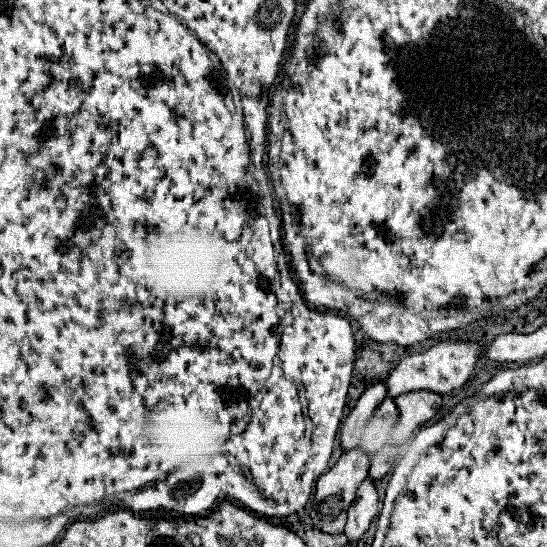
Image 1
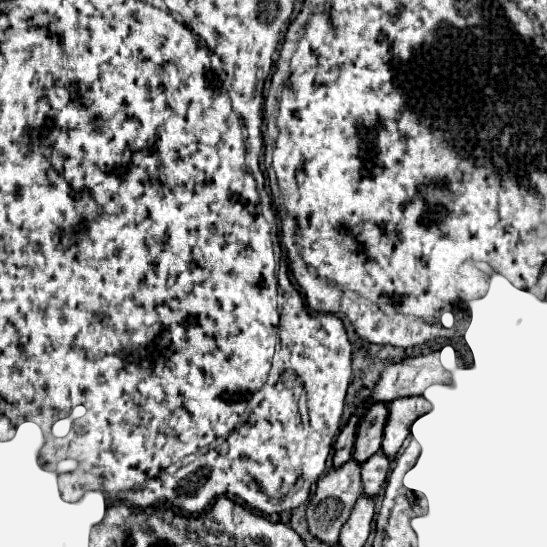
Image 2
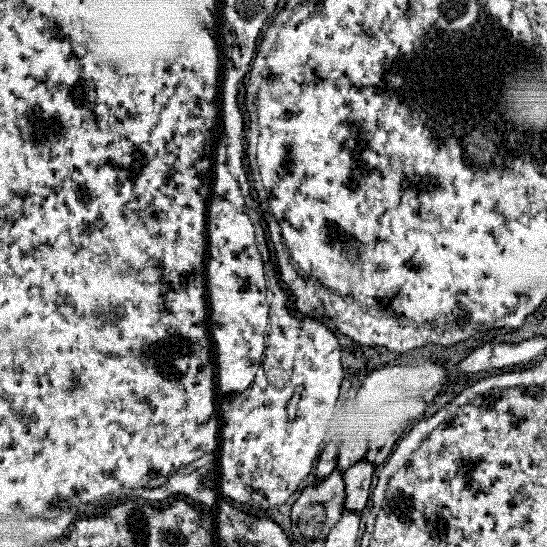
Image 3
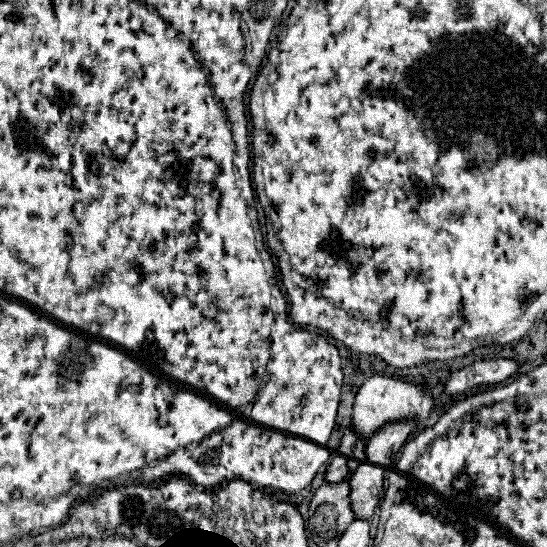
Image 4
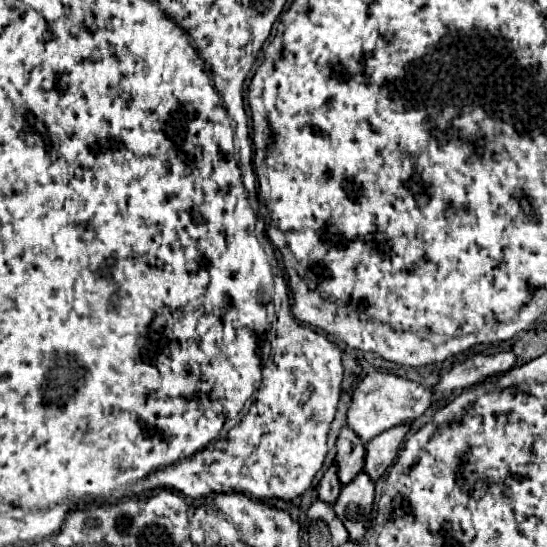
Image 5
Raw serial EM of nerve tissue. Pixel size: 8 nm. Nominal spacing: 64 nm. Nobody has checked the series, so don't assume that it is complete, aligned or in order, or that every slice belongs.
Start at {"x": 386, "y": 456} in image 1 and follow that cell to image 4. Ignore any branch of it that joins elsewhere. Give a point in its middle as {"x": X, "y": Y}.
{"x": 367, "y": 484}

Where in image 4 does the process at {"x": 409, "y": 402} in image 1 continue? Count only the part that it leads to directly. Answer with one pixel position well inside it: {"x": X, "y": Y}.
{"x": 382, "y": 452}

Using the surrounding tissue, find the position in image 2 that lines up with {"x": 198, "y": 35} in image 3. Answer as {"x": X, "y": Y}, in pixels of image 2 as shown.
{"x": 179, "y": 35}

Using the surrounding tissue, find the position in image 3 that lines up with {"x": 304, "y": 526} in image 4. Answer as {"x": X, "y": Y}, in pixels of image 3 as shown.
{"x": 286, "y": 535}

